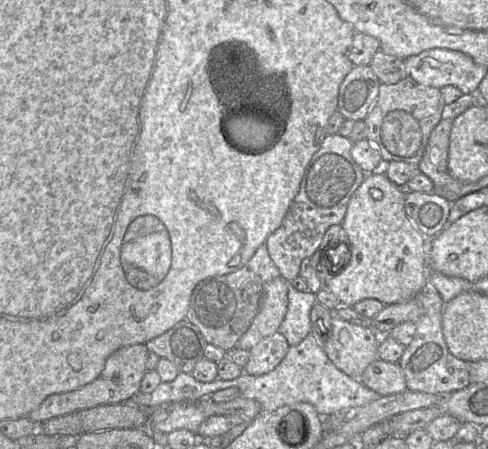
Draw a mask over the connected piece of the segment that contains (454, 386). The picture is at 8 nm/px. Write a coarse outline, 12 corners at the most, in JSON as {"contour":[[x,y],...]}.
{"contour":[[428,286],[398,362],[407,390],[444,395],[471,384],[444,339],[445,303]]}

